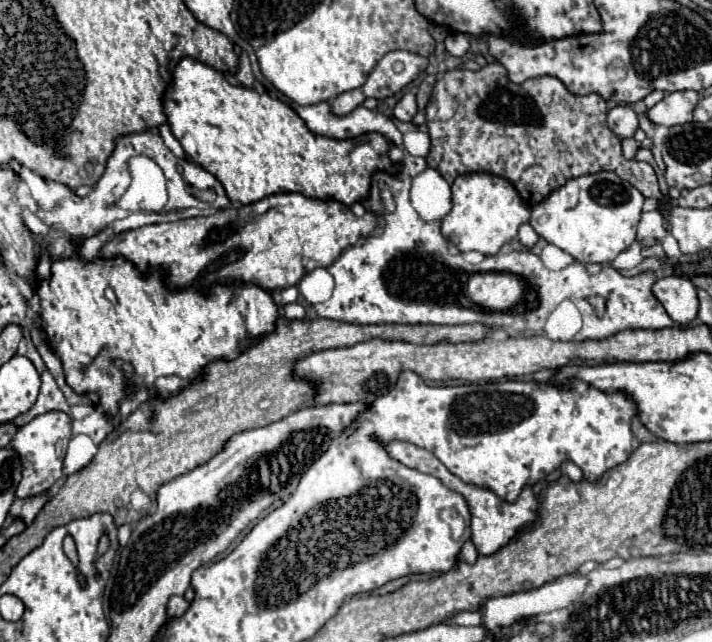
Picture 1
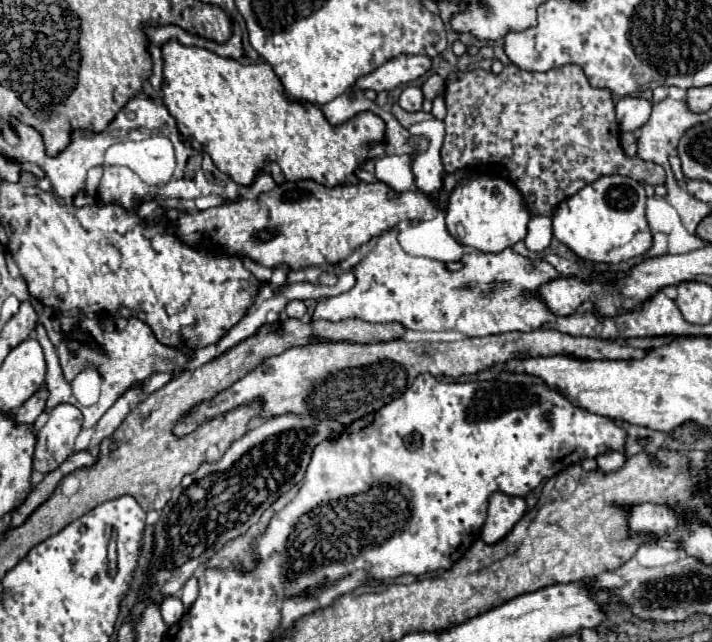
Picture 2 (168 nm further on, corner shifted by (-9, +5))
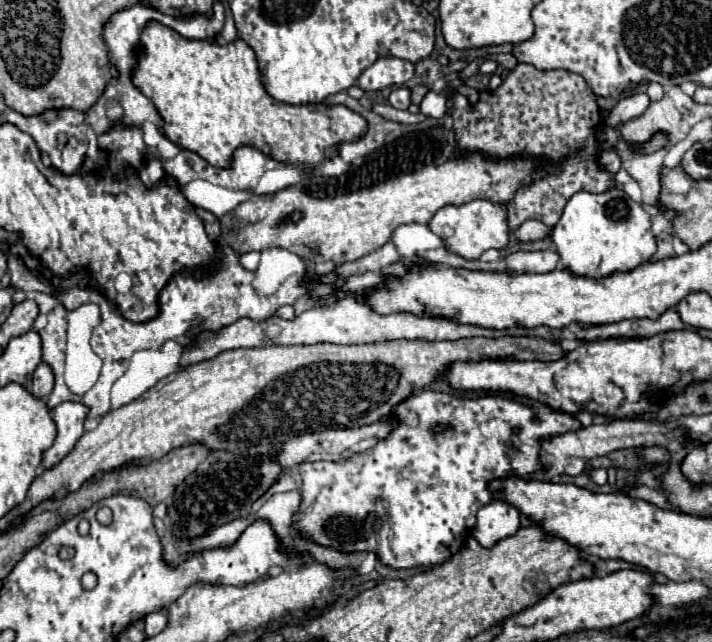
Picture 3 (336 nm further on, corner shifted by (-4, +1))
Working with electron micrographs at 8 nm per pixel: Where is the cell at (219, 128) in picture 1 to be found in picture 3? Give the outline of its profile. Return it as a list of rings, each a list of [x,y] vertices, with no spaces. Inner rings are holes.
[[[150,20],[140,34],[140,54],[132,70],[132,84],[154,102],[162,118],[162,132],[166,138],[180,148],[206,158],[212,166],[226,166],[226,162],[230,162],[230,154],[238,146],[252,144],[284,164],[296,164],[304,172],[312,172],[324,158],[336,152],[336,144],[356,140],[366,132],[366,120],[346,106],[332,106],[324,102],[294,106],[274,100],[262,84],[254,50],[242,38],[236,38],[226,46],[208,40],[188,40],[156,20]]]

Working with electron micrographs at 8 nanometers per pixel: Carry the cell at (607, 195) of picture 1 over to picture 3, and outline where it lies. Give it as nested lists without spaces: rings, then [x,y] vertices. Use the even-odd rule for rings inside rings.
[[[608,190],[602,194],[578,192],[566,204],[560,222],[552,228],[552,240],[556,242],[556,252],[560,254],[560,260],[570,274],[588,278],[606,278],[612,276],[614,272],[630,272],[654,256],[656,238],[650,226],[652,222],[646,210],[630,196],[626,196],[622,190]]]

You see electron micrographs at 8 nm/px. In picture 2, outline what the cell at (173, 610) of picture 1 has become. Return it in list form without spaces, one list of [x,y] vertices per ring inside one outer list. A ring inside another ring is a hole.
[[[169,596],[169,600],[163,600],[159,610],[161,610],[161,616],[163,616],[167,626],[177,624],[183,618],[183,614],[185,614],[185,606],[183,606],[183,602],[177,596]]]

